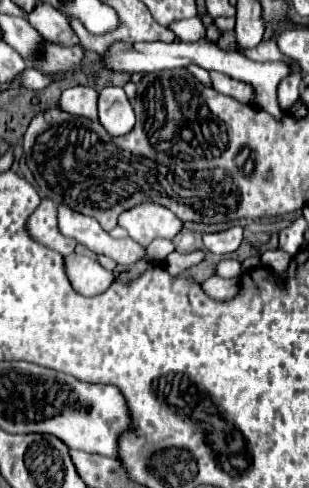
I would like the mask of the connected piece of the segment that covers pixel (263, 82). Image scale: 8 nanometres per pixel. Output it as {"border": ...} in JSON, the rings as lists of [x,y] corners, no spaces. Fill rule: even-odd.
{"border":[[[201,39],[195,43],[183,43],[183,41],[173,41],[173,43],[115,43],[109,53],[103,57],[105,65],[109,69],[115,71],[127,71],[127,73],[135,73],[135,71],[143,71],[143,73],[151,73],[151,71],[163,71],[163,69],[179,69],[179,67],[187,67],[189,63],[195,63],[207,71],[221,71],[233,79],[241,79],[253,85],[253,89],[257,91],[257,103],[271,115],[275,115],[277,121],[281,121],[283,111],[277,107],[277,99],[275,99],[275,89],[277,83],[289,75],[289,67],[285,67],[285,63],[257,63],[247,59],[245,55],[241,55],[239,51],[223,51],[219,49],[215,43]]]}

